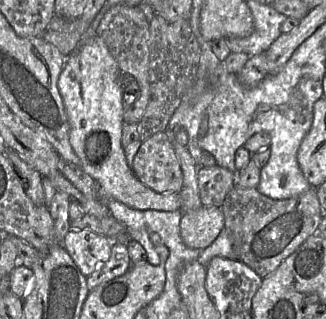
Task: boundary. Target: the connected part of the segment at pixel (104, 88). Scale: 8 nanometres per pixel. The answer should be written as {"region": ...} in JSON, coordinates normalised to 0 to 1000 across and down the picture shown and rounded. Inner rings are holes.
{"region":[[[298,107],[202,182],[178,279],[206,357],[218,458],[258,539],[304,580],[310,627],[356,627],[420,658],[555,655],[552,605],[482,605],[436,577],[396,524],[374,458],[377,266],[371,226],[319,125]]]}

